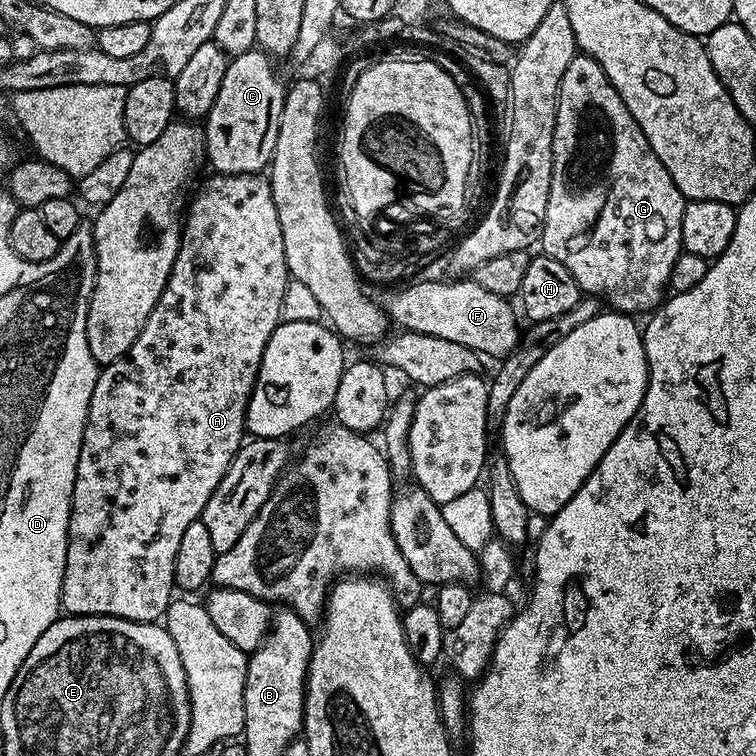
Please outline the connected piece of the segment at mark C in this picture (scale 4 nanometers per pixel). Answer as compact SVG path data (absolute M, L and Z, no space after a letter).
M253 50L242 54L241 56L234 56L229 59L228 69L222 78L222 86L218 90L218 98L214 98L214 106L210 106L206 119L203 121L202 127L204 129L204 150L206 153L207 163L213 164L215 171L220 174L227 174L233 176L234 174L260 174L265 171L272 163L272 156L276 153L276 140L278 138L278 130L280 129L280 119L282 118L282 106L284 105L284 93L286 91L285 81L280 81L276 77L276 72L272 69L273 61L270 59L268 53L259 50Z

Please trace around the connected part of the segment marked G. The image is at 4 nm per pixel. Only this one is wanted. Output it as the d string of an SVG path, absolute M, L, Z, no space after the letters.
M577 54L570 62L570 66L566 66L566 74L562 74L562 82L560 83L560 97L558 97L556 125L552 139L552 177L550 178L548 201L546 202L544 227L540 229L538 241L539 247L544 247L541 248L543 255L558 258L558 262L562 262L562 266L566 266L566 270L570 270L570 274L574 274L574 282L578 282L581 293L599 298L609 309L625 314L651 313L659 308L665 299L671 270L675 260L682 253L682 222L685 205L685 196L680 193L678 186L674 186L674 178L670 178L666 166L662 166L658 154L654 154L646 134L638 126L634 114L630 114L626 102L622 102L618 90L614 90L610 78L606 78L600 63L589 56Z

